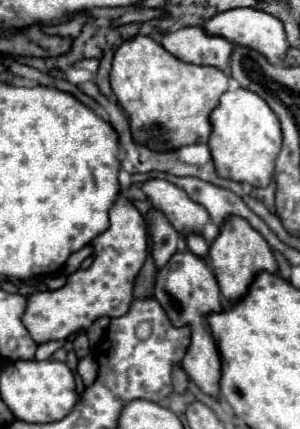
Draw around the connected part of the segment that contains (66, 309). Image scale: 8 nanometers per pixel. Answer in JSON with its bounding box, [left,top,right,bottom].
[23,197,147,343]

